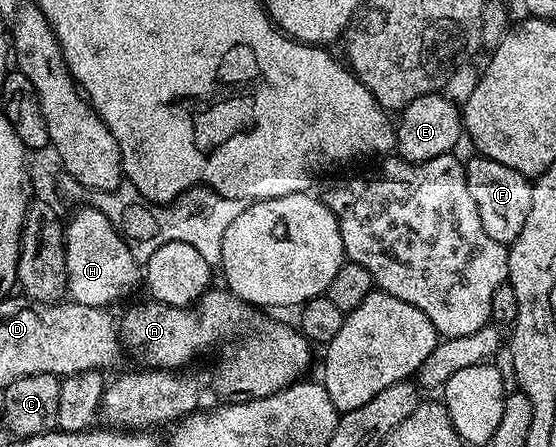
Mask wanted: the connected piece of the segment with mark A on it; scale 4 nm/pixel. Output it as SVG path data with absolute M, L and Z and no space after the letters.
M210 289L197 300L196 303L188 307L176 307L175 305L167 305L166 303L158 303L156 301L148 301L149 303L137 303L129 312L126 313L122 319L119 319L119 334L121 336L121 345L126 352L129 351L138 359L138 364L144 365L149 369L181 369L184 368L184 363L189 363L193 358L196 357L200 351L205 351L208 347L217 347L220 343L229 343L230 351L222 357L217 363L217 368L213 371L213 383L211 379L211 387L214 387L219 394L222 395L222 400L228 401L229 403L242 403L248 399L262 399L263 397L271 397L275 393L279 393L291 386L291 384L298 382L302 378L301 375L309 367L309 362L313 359L314 348L311 346L308 339L301 334L300 330L296 326L288 327L285 323L276 323L273 319L264 319L264 314L259 313L258 308L254 307L252 303L245 303L239 297L235 297L227 289Z

